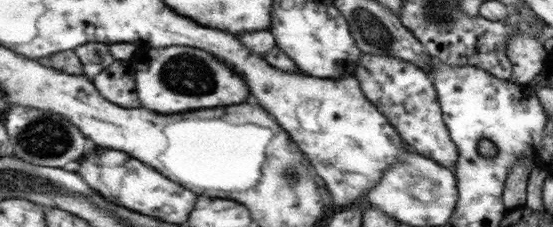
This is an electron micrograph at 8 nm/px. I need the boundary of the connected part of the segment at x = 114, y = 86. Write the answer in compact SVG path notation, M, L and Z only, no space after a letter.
M118 60L107 71L103 71L95 83L109 101L126 108L139 109L144 105L137 89L137 71L133 65L129 67L129 63L135 61Z

